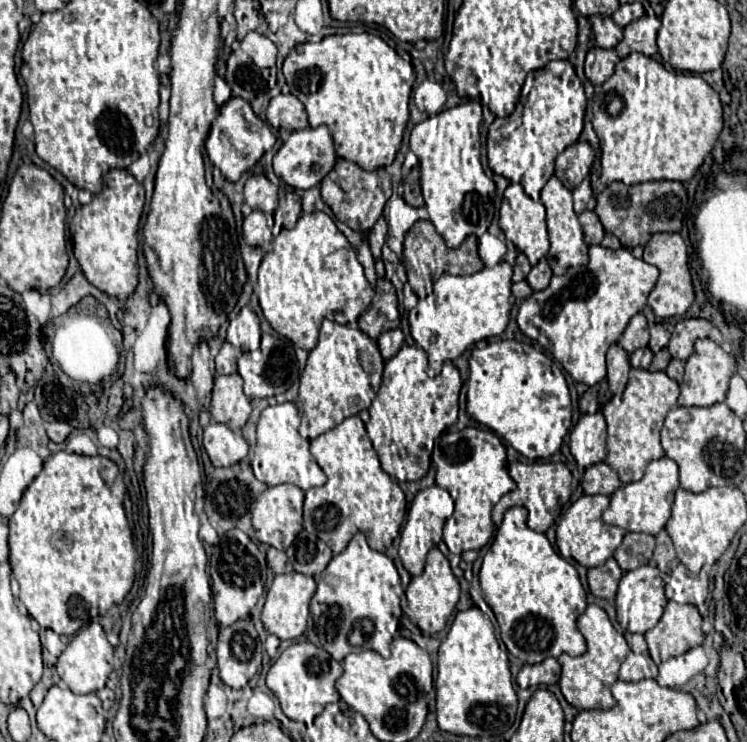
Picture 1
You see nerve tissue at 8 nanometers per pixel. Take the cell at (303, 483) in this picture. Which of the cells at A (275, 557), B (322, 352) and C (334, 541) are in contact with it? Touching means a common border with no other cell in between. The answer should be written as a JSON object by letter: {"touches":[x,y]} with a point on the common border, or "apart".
{"A":"apart","B":{"touches":[301,436]},"C":{"touches":[318,466]}}

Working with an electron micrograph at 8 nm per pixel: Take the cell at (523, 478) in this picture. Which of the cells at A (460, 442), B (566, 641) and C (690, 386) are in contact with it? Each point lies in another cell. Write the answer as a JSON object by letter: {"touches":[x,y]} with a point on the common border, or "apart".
{"A":{"touches":[504,494]},"B":{"touches":[525,520]},"C":"apart"}

